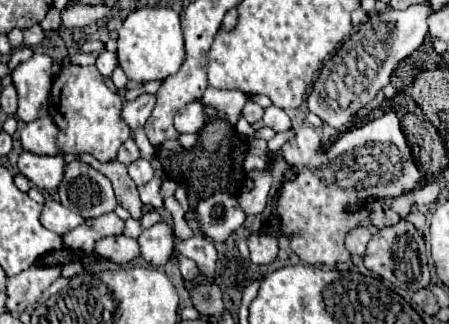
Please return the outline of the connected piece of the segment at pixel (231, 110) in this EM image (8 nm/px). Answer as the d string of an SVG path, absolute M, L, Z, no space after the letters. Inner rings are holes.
M209 86L205 90L205 94L203 94L201 100L207 102L209 106L219 108L221 112L225 112L227 120L231 124L237 122L237 116L239 116L241 108L247 102L247 98L245 98L245 94L241 90L219 90L219 88L213 88L213 86Z

